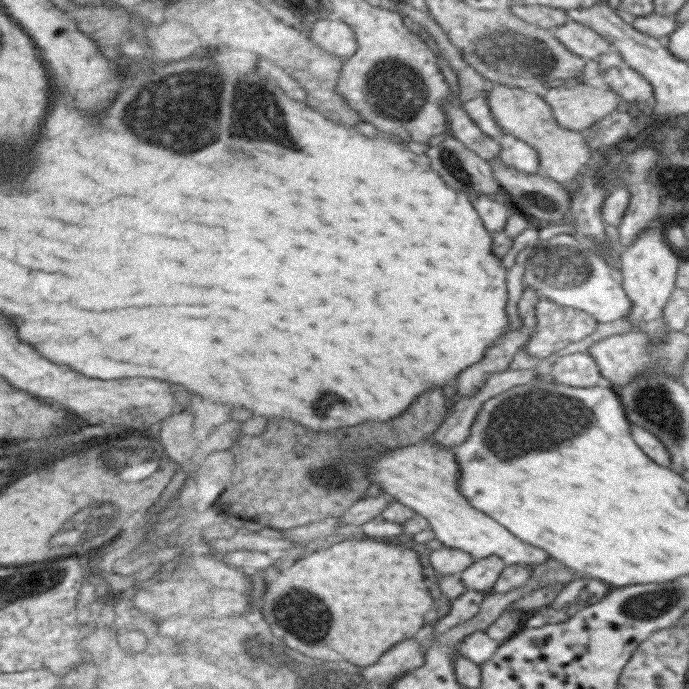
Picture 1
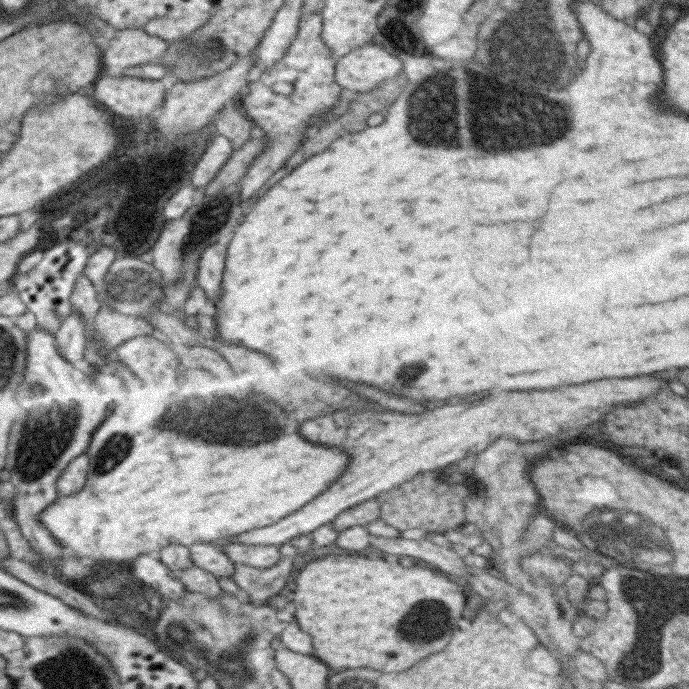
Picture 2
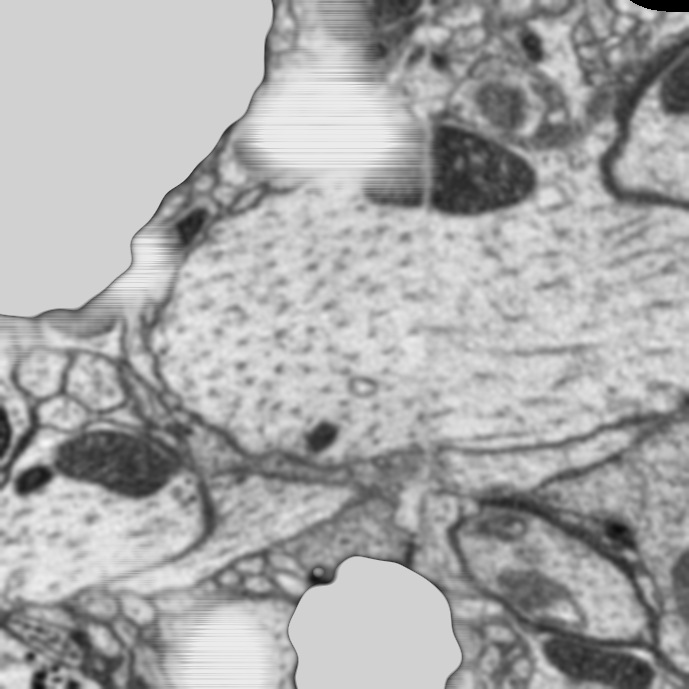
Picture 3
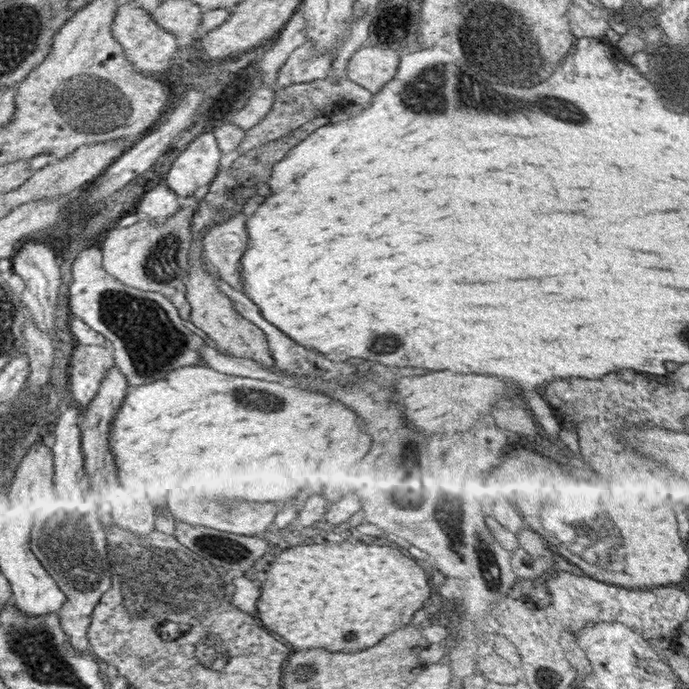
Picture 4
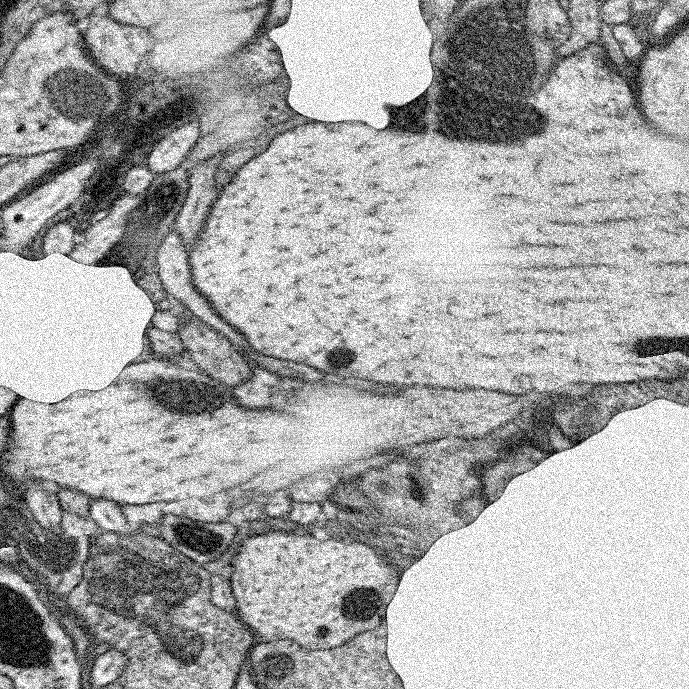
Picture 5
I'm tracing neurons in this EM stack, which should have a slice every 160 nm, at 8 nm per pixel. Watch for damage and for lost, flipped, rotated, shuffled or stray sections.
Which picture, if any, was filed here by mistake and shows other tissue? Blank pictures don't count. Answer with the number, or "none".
none

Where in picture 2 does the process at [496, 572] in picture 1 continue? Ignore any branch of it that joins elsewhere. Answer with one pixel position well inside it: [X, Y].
[206, 555]

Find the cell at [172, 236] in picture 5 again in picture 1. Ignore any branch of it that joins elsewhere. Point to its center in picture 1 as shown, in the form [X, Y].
[495, 213]

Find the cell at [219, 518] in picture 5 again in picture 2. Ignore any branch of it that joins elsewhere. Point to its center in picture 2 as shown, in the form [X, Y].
[260, 557]

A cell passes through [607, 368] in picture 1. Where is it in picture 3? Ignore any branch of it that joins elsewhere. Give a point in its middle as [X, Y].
[40, 373]

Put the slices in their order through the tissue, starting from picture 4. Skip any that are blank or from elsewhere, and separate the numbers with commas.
4, 5, 2, 3, 1

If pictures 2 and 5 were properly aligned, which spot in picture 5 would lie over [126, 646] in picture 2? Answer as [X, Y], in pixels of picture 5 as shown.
[53, 596]

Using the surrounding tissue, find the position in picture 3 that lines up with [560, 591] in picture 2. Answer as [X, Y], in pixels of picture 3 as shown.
[474, 648]

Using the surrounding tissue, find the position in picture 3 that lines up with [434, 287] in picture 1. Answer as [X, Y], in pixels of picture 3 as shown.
[207, 339]

